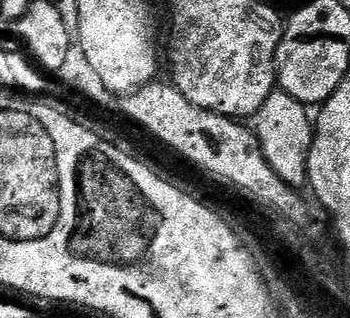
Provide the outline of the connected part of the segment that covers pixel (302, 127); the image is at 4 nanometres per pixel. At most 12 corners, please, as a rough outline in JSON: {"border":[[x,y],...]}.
{"border":[[275,92],[252,129],[276,176],[305,187],[311,111]]}

